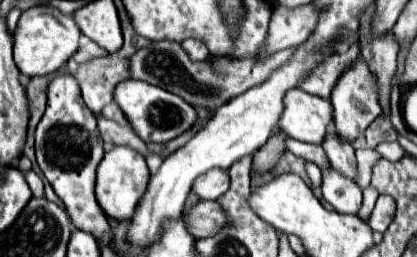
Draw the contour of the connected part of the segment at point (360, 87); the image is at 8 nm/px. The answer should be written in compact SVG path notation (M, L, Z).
M357 58L353 64L349 64L343 74L339 76L333 92L331 92L331 104L333 104L333 120L337 134L345 138L347 142L355 140L365 128L381 116L381 104L379 104L379 84L373 72L369 70L369 64L361 58Z

